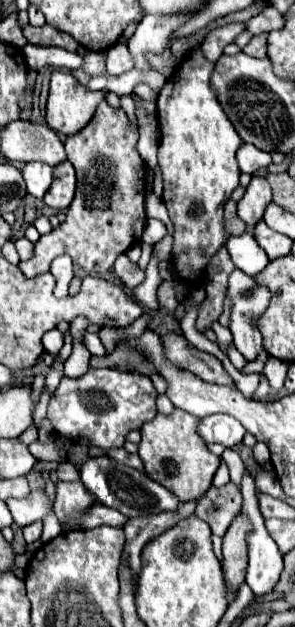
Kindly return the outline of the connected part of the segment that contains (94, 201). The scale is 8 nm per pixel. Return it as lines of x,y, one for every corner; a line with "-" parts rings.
108,102
100,104
96,108
96,114
92,116
90,124
82,128
78,134
66,138
66,154
76,170
76,196
66,212
66,220
52,230
46,236
40,236
34,248
34,258
20,262
20,270
26,278
34,278
38,274
48,272
50,262
56,256
68,254
80,268
92,274
106,274
112,270
114,260
124,254
130,246
138,244
146,226
146,210
144,210
144,198
146,198
146,164
140,158
136,150
138,132
132,130
130,120
122,108
112,108

